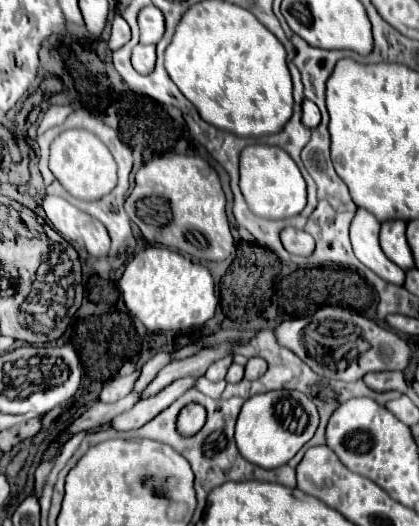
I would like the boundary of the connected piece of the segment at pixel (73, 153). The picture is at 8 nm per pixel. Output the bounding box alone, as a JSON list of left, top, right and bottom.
[50,130,116,200]

